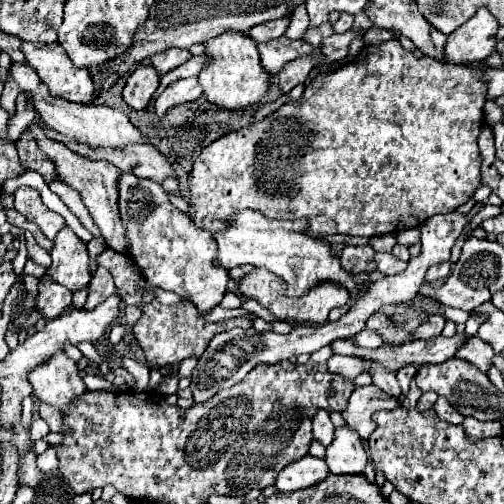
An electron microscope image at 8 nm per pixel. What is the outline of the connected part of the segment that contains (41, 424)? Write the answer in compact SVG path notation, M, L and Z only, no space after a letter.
M36 418L36 420L32 422L32 426L30 426L30 434L32 434L34 440L42 438L42 436L48 434L48 432L50 432L50 426L48 426L48 422L42 420L42 418Z

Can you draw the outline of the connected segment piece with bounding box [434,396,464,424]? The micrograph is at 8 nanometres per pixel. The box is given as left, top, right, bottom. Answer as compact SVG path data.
M442 396L436 400L434 410L436 410L438 418L444 420L444 422L450 422L450 424L462 424L462 420L464 420L464 416L462 416L458 410L454 410L454 406L450 406L450 404L446 402L446 398L442 398Z

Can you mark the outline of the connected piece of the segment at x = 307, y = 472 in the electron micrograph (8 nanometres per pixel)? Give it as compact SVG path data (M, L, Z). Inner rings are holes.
M306 454L304 458L288 464L286 468L282 468L278 472L274 488L278 492L302 490L302 488L314 486L316 482L322 482L322 478L326 478L326 474L328 474L326 462L322 458Z

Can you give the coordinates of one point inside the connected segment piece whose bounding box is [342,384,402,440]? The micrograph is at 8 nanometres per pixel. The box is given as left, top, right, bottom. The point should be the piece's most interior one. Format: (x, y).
(364, 401)

